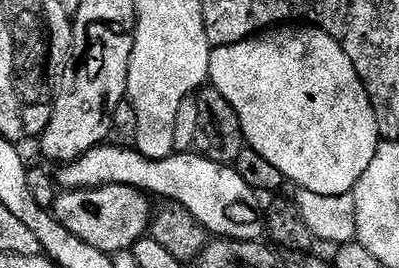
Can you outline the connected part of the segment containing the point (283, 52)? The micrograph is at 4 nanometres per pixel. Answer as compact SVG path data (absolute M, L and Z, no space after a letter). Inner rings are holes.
M272 28L233 46L215 47L208 69L211 89L222 92L230 100L230 108L238 112L245 143L270 160L293 187L320 196L342 196L356 189L362 172L370 168L374 152L382 141L378 120L374 116L372 97L360 83L350 56L326 32L315 28Z

